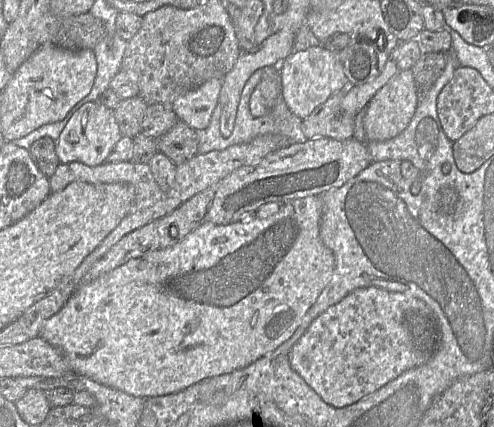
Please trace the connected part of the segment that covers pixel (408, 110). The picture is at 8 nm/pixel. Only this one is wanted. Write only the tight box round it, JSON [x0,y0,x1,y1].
[364,70,418,142]

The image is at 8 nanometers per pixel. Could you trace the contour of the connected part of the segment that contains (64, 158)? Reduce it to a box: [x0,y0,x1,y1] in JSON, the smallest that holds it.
[56,100,122,166]

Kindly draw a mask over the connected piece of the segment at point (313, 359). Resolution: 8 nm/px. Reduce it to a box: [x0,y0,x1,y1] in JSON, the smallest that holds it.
[290,287,441,408]

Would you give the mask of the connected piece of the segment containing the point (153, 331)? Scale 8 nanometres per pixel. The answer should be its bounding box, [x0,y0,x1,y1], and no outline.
[39,196,335,399]

